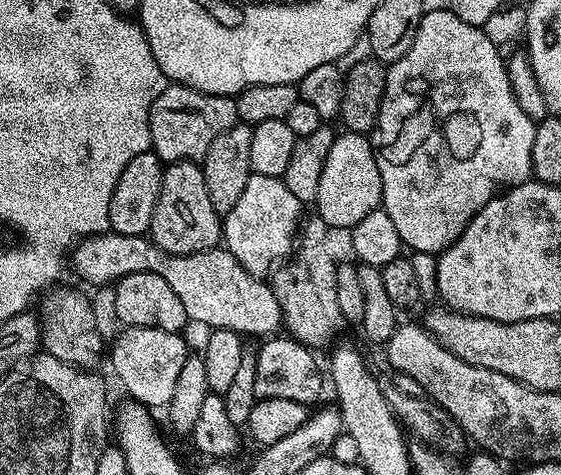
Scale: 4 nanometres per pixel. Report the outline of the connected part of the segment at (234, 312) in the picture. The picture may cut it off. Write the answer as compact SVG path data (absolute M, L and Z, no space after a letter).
M110 230L78 240L72 249L71 260L72 256L74 270L89 284L112 285L127 274L159 274L159 278L175 290L179 302L183 302L183 310L187 310L194 325L206 324L209 330L235 330L245 338L269 338L282 327L279 302L272 287L264 279L243 270L241 263L224 247L176 256L155 246L148 235L120 236Z

